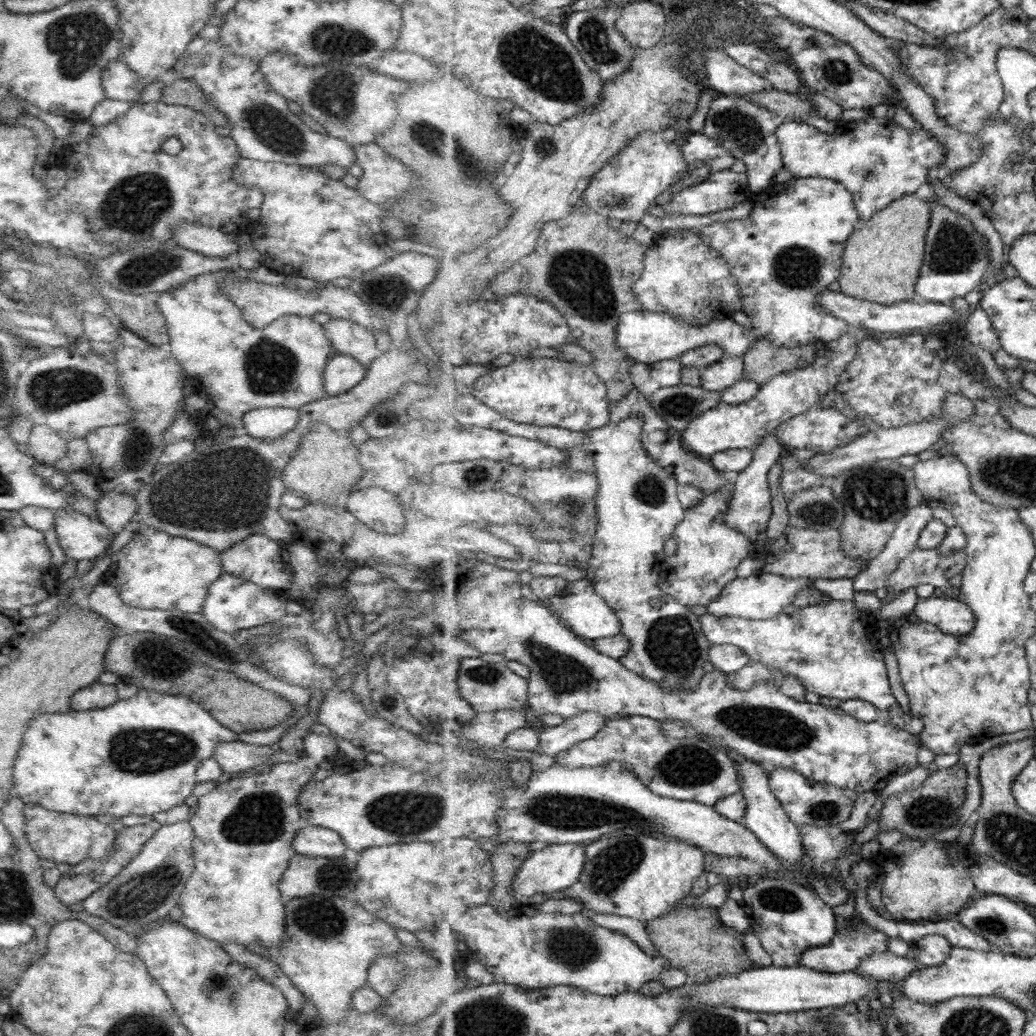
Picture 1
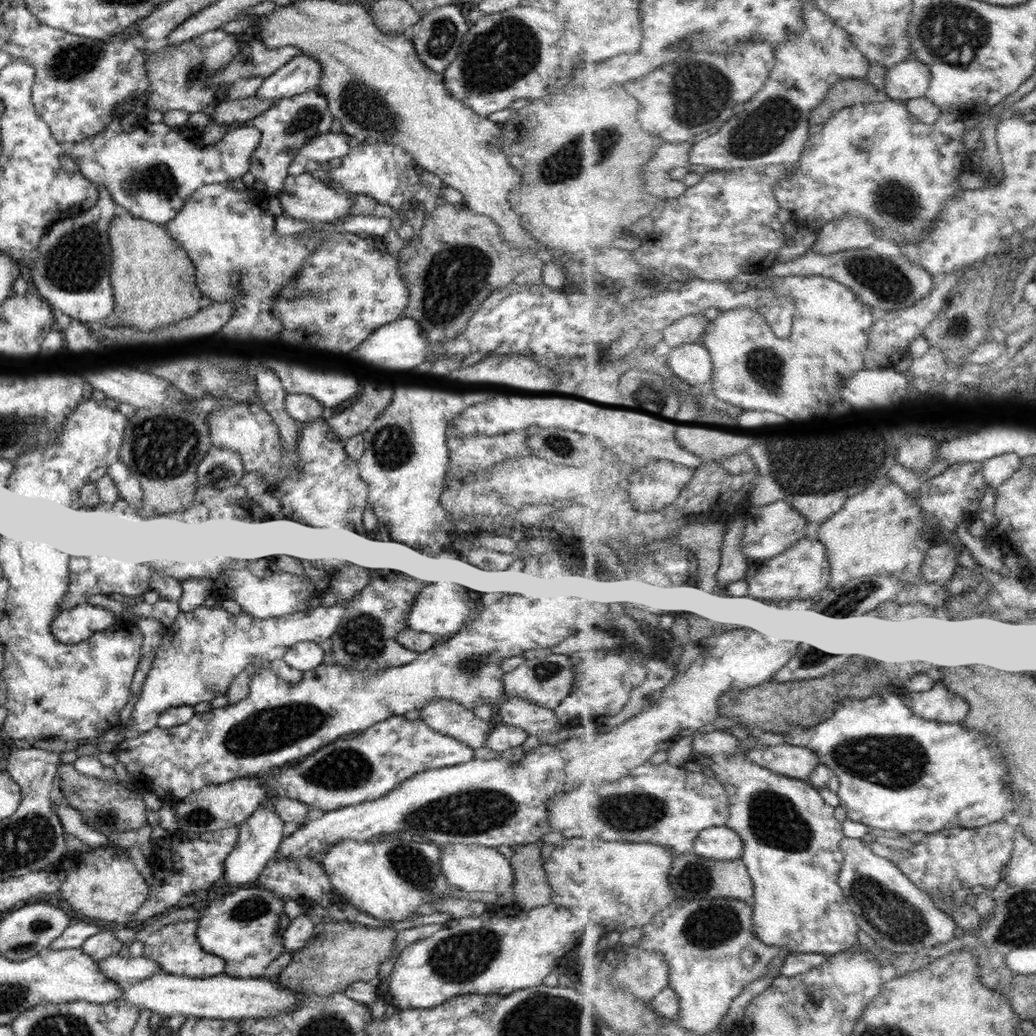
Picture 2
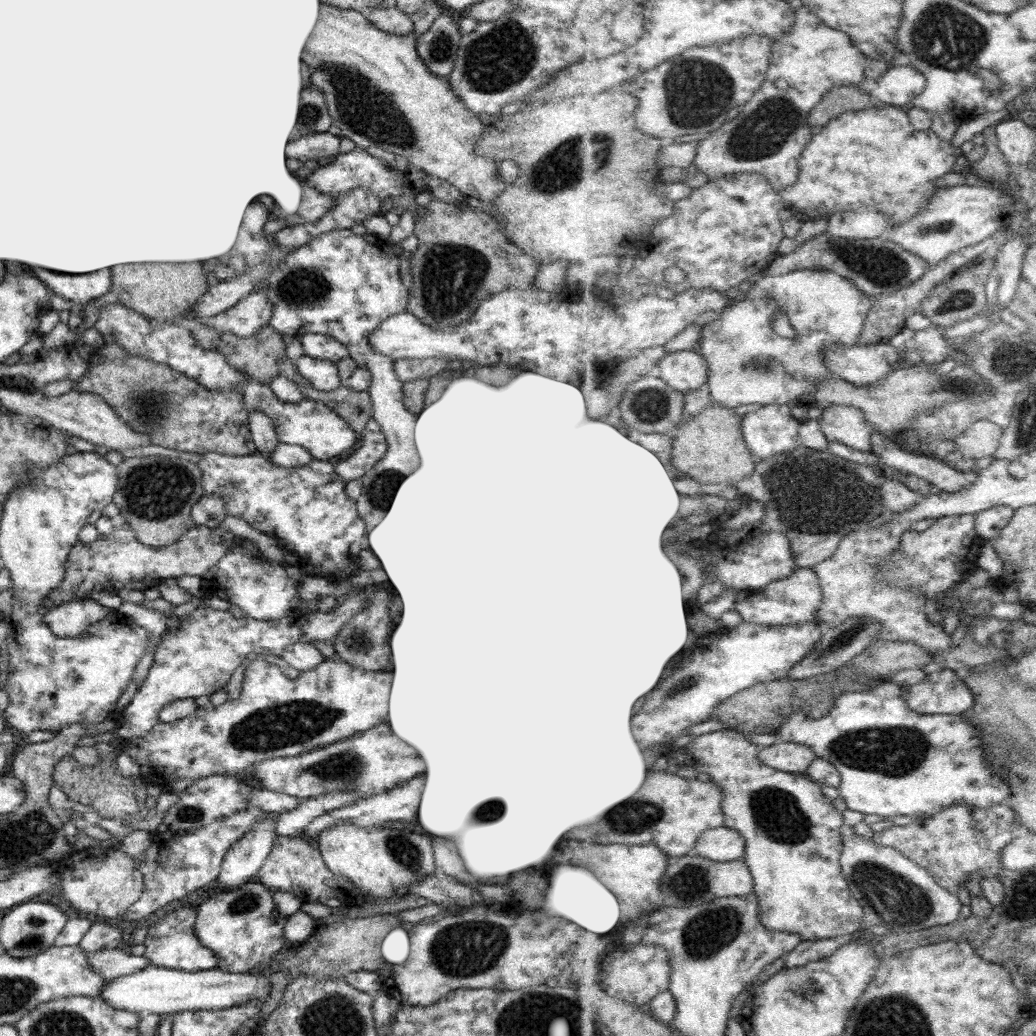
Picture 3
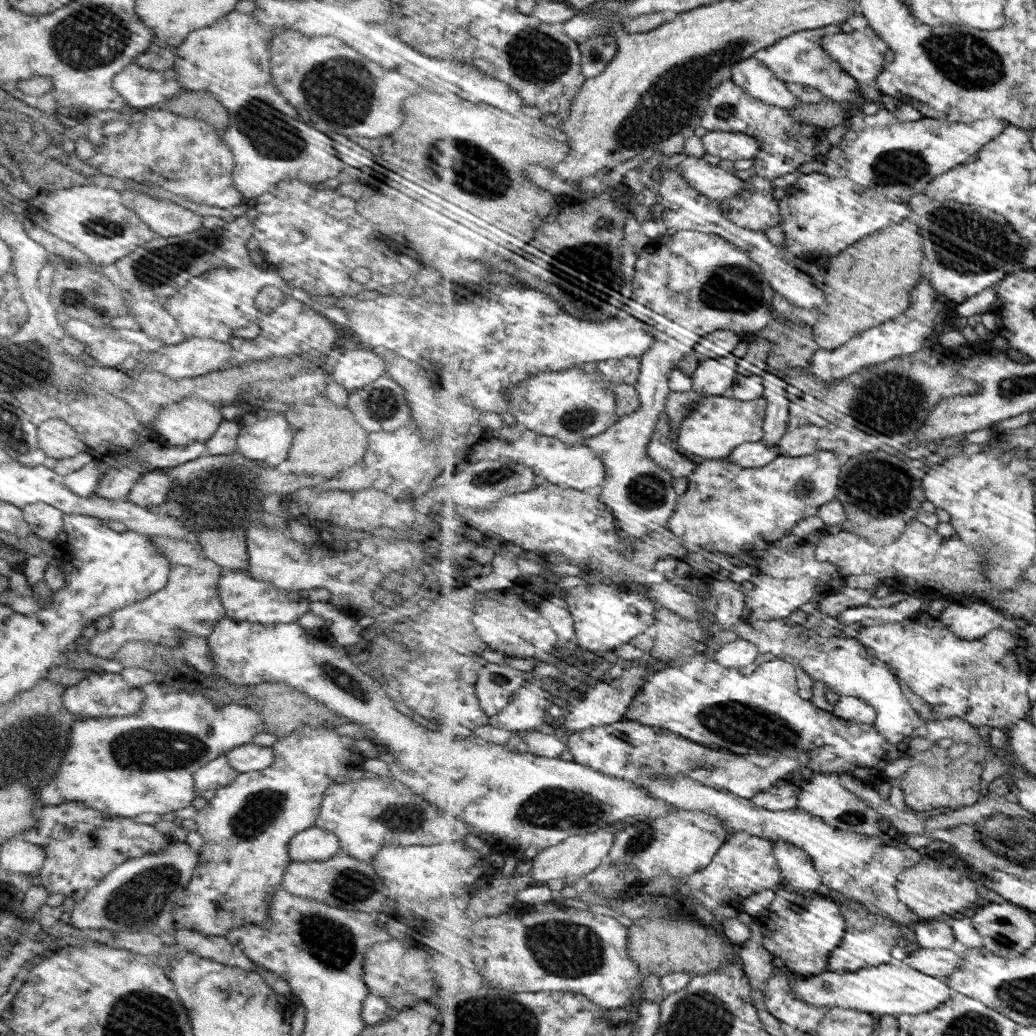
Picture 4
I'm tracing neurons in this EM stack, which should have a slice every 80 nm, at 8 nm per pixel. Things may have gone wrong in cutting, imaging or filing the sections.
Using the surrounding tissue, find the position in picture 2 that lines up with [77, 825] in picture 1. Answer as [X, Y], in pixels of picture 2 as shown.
[955, 843]

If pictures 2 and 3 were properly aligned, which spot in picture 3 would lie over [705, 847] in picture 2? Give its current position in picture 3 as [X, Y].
[705, 848]

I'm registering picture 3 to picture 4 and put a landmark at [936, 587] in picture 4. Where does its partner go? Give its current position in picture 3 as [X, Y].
[99, 587]

